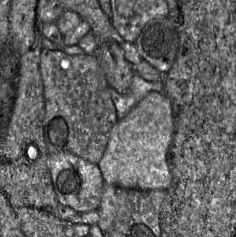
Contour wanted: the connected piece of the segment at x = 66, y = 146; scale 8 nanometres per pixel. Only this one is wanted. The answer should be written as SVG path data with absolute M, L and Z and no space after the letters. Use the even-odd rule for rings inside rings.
M42 49L39 66L44 86L44 140L48 153L68 152L97 164L105 151L110 131L118 121L110 86L97 57L85 53L69 55L60 49Z

